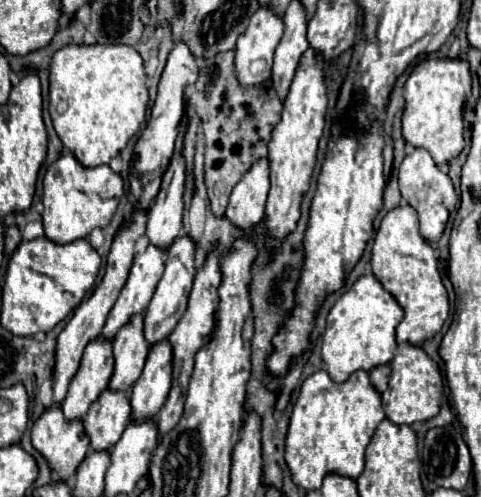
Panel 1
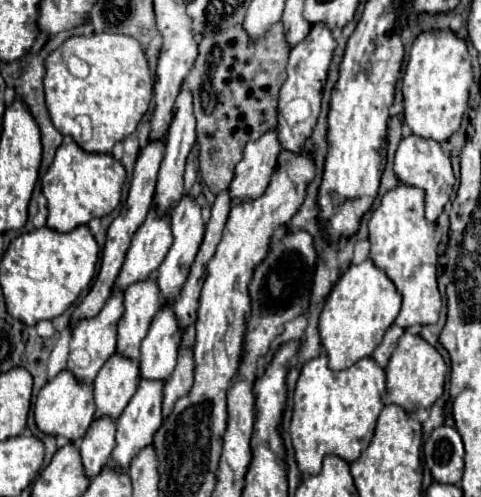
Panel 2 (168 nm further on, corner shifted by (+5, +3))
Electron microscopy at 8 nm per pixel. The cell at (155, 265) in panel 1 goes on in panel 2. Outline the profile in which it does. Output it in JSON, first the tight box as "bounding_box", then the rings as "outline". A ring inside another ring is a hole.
{"bounding_box":[114,210,172,292],"outline":[[[154,210],[148,212],[144,224],[136,230],[132,238],[132,246],[126,254],[120,276],[114,284],[114,292],[124,292],[130,284],[148,280],[156,268],[162,264],[168,248],[172,244],[170,232],[170,216],[158,218]]]}

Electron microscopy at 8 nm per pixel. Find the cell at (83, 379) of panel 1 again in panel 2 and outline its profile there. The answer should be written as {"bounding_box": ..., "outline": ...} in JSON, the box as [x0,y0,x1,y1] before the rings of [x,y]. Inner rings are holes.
{"bounding_box":[68,294,124,384],"outline":[[[112,294],[98,316],[94,316],[90,320],[76,322],[76,326],[72,330],[72,340],[70,340],[68,370],[76,376],[78,382],[92,384],[92,380],[98,374],[98,370],[116,352],[116,324],[122,318],[122,312],[124,312],[124,298],[122,298],[122,294]]]}

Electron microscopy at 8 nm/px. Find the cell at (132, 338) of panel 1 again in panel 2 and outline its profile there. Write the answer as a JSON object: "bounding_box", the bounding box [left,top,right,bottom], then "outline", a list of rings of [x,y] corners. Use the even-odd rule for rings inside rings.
{"bounding_box":[116,278,160,360],"outline":[[[152,278],[144,284],[132,284],[124,292],[124,316],[118,322],[118,348],[116,352],[124,358],[138,360],[140,342],[148,334],[154,316],[160,310],[160,290]]]}

